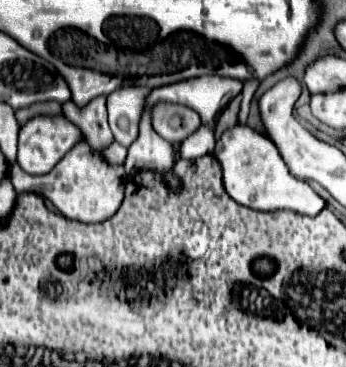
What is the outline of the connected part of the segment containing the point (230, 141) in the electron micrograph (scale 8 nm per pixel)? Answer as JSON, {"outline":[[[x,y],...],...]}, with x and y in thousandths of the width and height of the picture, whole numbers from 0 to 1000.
{"outline":[[[685,338],[650,354],[616,403],[616,425],[639,447],[639,469],[645,469],[639,490],[650,523],[697,561],[754,578],[847,572],[887,589],[910,589],[939,567],[939,545],[922,529],[910,529],[893,501],[858,490],[835,469],[795,392],[766,365],[749,365],[720,343]]]}

